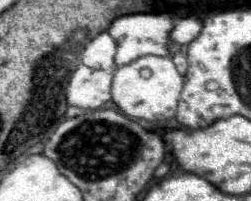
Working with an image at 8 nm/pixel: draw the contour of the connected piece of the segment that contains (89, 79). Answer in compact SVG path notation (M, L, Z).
M79 64L65 90L67 104L83 108L83 110L97 110L103 108L111 100L111 70L93 70L89 66Z

